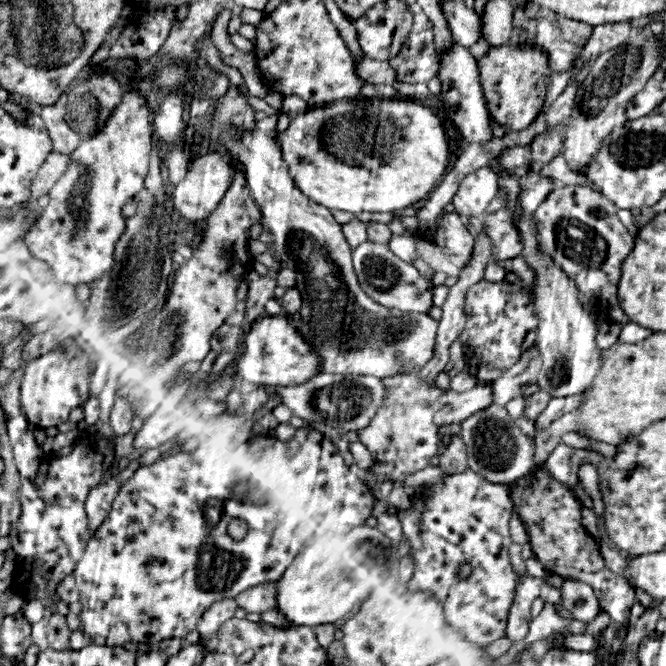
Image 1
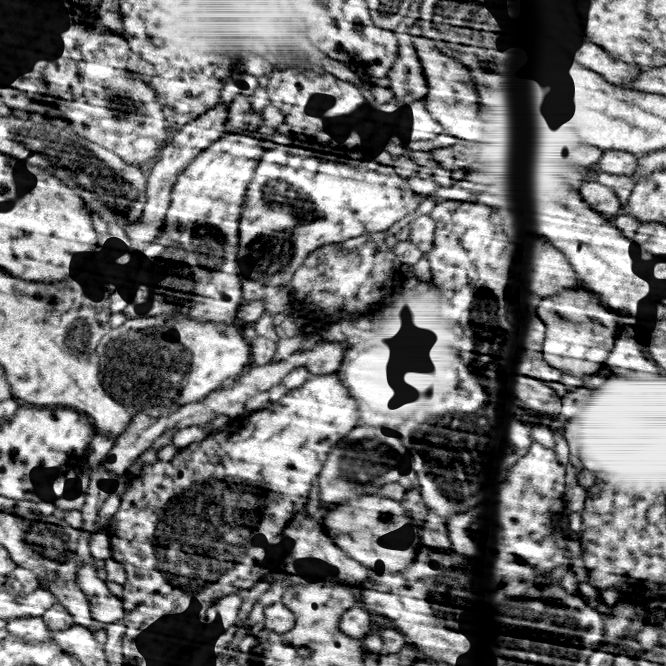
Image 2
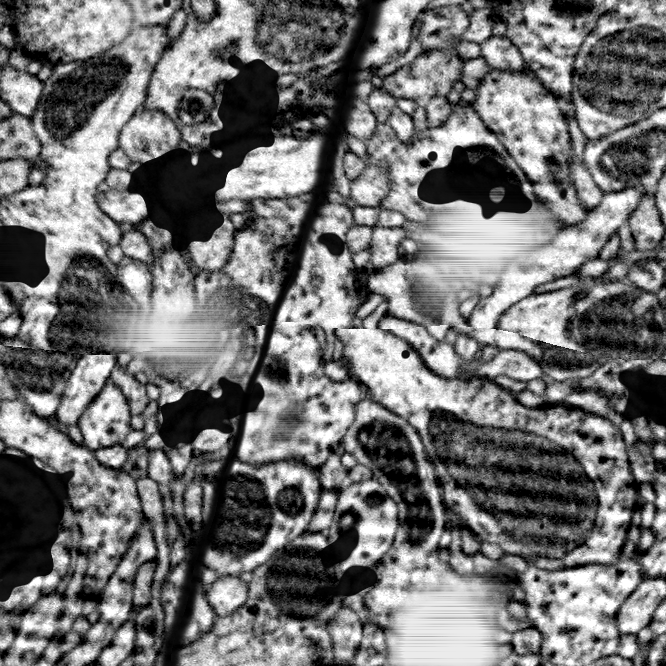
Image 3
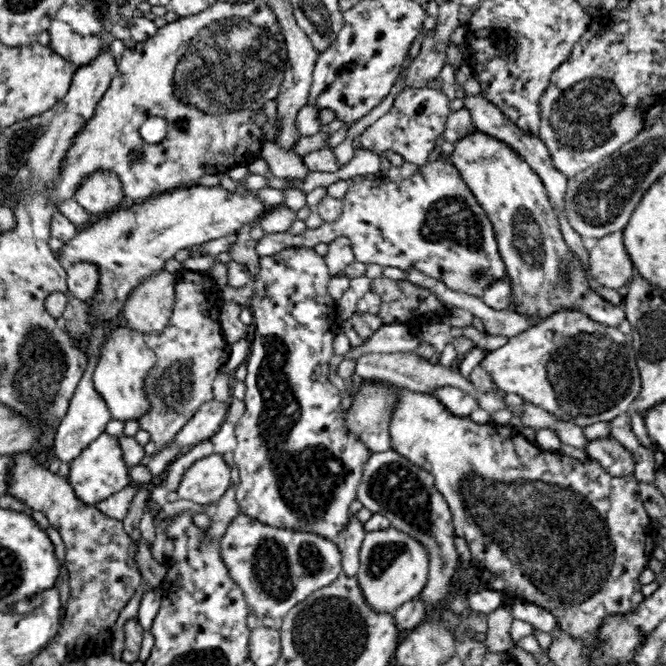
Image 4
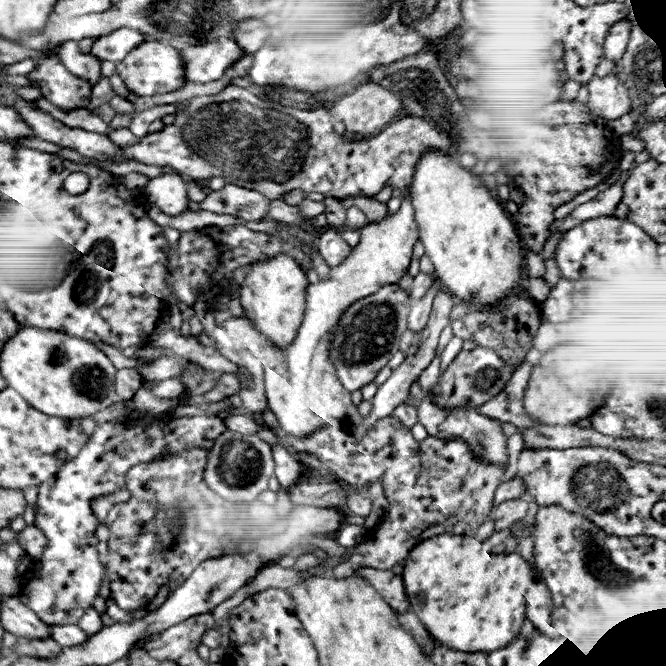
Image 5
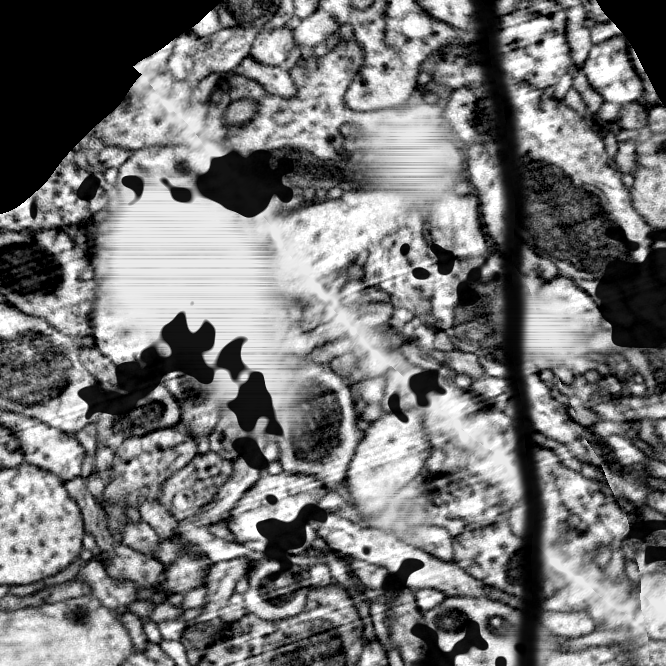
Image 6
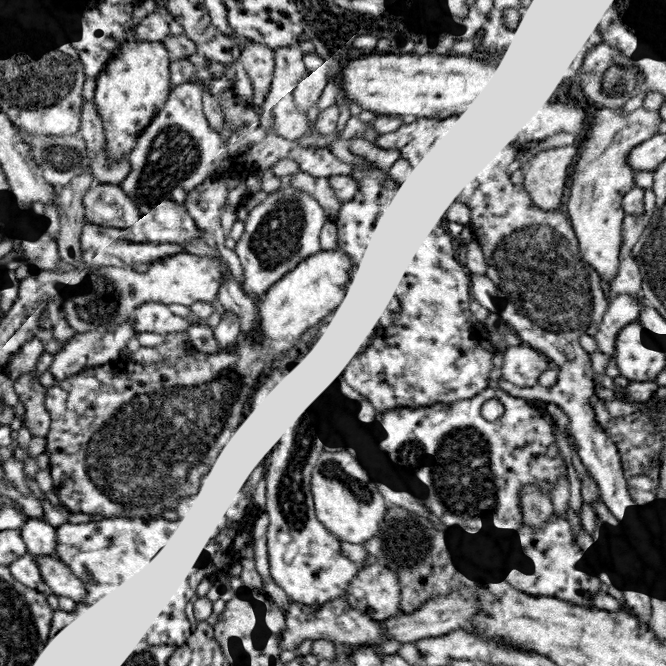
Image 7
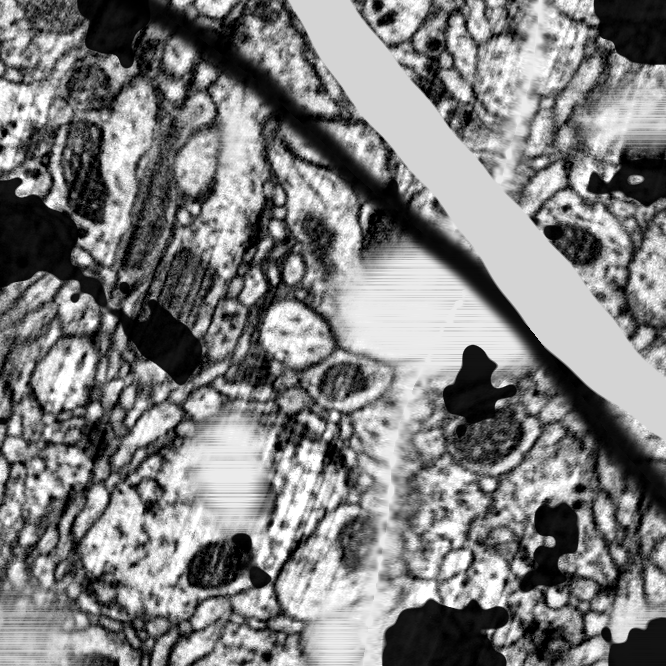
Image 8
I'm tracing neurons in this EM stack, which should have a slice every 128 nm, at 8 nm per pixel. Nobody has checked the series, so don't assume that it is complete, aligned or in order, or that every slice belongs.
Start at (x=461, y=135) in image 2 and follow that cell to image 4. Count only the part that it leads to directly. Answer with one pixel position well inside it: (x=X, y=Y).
(x=297, y=87)

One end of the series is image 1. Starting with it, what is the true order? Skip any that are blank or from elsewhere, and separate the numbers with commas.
1, 8, 5, 6, 7, 3, 4, 2

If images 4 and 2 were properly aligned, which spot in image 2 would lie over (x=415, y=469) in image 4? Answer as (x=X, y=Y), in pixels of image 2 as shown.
(x=342, y=445)

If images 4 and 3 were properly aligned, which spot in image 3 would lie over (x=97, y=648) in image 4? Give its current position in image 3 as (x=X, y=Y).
(x=107, y=600)

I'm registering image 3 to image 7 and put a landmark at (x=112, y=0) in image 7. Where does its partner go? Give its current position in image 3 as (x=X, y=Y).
(x=532, y=14)

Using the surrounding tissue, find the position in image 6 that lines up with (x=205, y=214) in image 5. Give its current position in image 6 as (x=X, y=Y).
(x=501, y=407)

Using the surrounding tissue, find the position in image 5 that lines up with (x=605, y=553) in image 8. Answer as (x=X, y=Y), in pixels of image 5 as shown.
(x=143, y=601)

